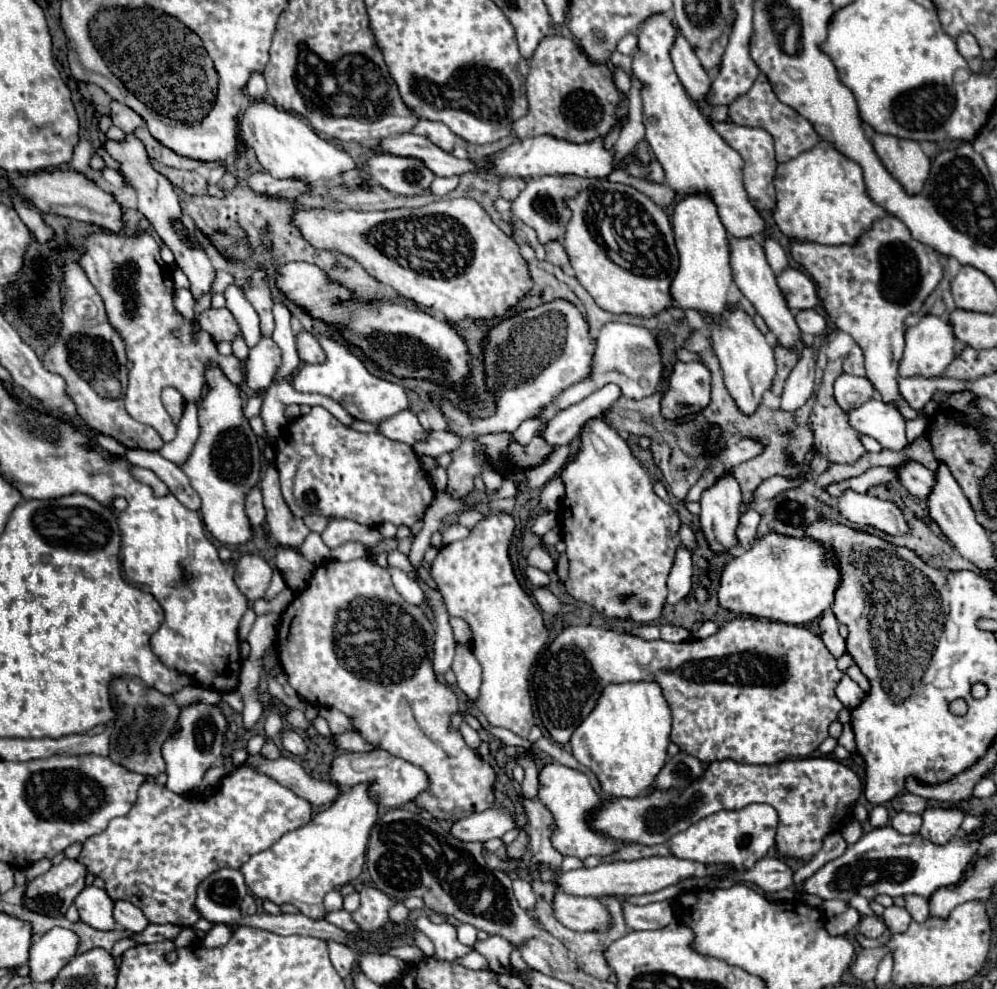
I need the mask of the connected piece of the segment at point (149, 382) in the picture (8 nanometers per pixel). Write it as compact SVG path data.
M116 232L88 234L80 266L104 300L108 322L126 342L126 356L132 362L126 388L128 414L152 426L164 442L168 442L164 406L160 392L166 386L180 390L186 402L198 402L206 388L206 368L216 364L232 384L244 382L244 368L236 356L220 356L216 342L204 330L194 330L192 322L184 320L174 310L174 282L170 266L160 260L160 246L148 232L124 236Z

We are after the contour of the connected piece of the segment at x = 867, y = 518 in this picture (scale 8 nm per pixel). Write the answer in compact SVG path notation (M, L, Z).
M844 490L836 500L836 508L852 524L874 526L876 530L882 530L892 536L908 532L908 524L900 508L894 502L886 502L876 496Z

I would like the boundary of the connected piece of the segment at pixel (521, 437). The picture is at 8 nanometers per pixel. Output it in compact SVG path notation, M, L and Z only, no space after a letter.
M608 322L600 328L598 338L596 338L596 352L594 352L594 360L592 360L590 378L586 378L586 380L570 386L568 390L564 390L550 406L546 406L542 410L542 414L538 418L530 418L530 420L522 422L522 426L514 434L486 434L486 436L478 436L478 440L486 446L486 452L490 456L492 466L498 468L498 466L502 466L502 462L506 458L506 448L508 448L510 440L516 440L520 444L528 444L530 438L534 436L536 428L542 426L544 422L548 422L550 418L554 418L554 414L558 410L564 410L566 406L572 406L572 404L580 402L582 398L590 396L594 390L602 388L604 384L614 382L622 388L622 394L626 398L642 400L642 398L658 392L660 380L662 380L662 360L660 360L660 348L656 344L654 334L644 326L634 326L634 324L624 324L624 322Z

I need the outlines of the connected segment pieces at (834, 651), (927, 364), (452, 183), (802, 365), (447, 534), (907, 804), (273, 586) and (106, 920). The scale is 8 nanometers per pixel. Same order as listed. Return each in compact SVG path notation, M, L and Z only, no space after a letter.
M826 612L820 618L820 634L822 634L826 648L830 650L830 654L834 658L840 658L846 652L846 642L838 632L838 622L836 622L836 616L832 612Z
M928 314L916 326L906 330L906 348L904 348L904 356L900 360L900 376L902 378L920 376L920 374L926 378L942 376L946 366L958 356L960 356L960 350L956 348L956 336L954 336L952 324L946 318Z
M450 176L450 178L436 178L432 184L430 184L430 192L436 194L436 196L444 196L448 192L452 192L456 186L458 186L458 176Z
M804 346L804 350L800 352L800 360L794 366L794 370L790 372L786 386L784 386L784 392L782 392L782 398L780 398L780 408L784 412L796 412L812 396L814 368L816 368L816 362L812 356L812 348Z
M454 524L454 526L450 526L450 528L446 528L446 530L442 532L442 546L448 546L448 544L452 544L452 542L456 542L456 540L462 540L462 538L466 538L468 534L470 534L470 528L460 526L460 524Z
M898 794L892 800L892 808L894 810L906 810L906 812L914 812L914 814L922 814L926 810L926 800L916 796L916 794Z
M274 570L274 576L272 576L272 582L270 582L270 588L268 588L266 594L264 594L264 600L272 600L276 594L282 592L284 586L286 586L286 584L284 584L284 580L282 580L282 574L280 574L278 570Z
M94 884L84 886L84 890L74 900L74 906L78 908L80 920L96 930L114 930L116 922L112 918L114 902L106 894L106 890L96 888Z

